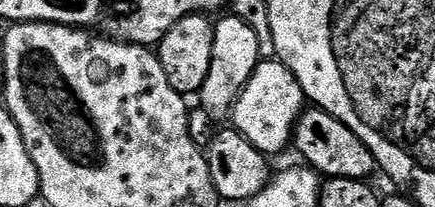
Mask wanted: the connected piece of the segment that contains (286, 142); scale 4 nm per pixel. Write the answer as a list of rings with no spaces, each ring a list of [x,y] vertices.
[[[262,60],[257,63],[251,80],[231,107],[231,126],[253,145],[260,154],[274,156],[280,150],[290,149],[293,129],[307,106],[307,99],[299,80],[280,60]]]

